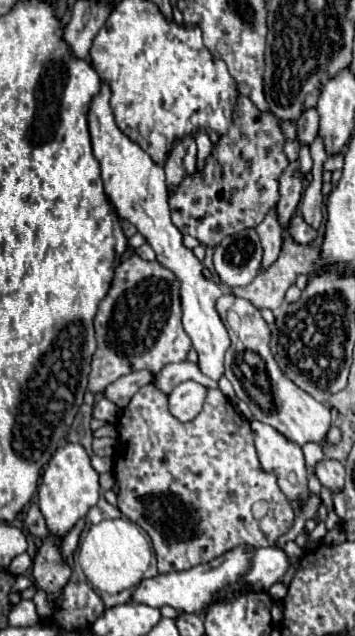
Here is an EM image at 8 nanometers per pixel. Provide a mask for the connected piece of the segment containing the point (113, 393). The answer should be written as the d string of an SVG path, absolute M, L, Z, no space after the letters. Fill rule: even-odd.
M134 371L132 375L124 375L116 379L116 383L110 383L104 391L104 395L118 405L118 409L124 409L130 401L130 397L144 385L148 385L154 379L150 371Z

